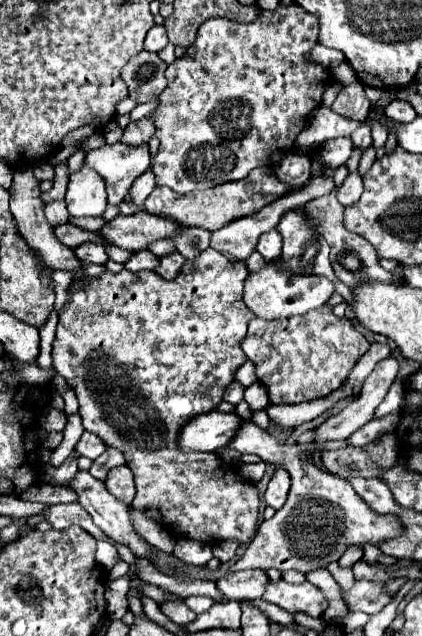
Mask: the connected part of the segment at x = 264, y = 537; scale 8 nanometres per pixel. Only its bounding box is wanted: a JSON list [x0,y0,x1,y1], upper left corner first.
[229,422,401,574]

